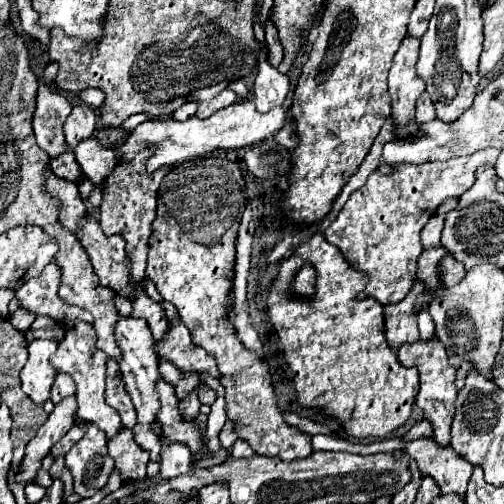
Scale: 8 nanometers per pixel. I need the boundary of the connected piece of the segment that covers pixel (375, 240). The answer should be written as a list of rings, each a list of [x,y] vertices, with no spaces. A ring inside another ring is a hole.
[[[484,149],[468,157],[448,159],[444,163],[422,163],[394,167],[390,175],[374,171],[368,181],[350,195],[336,221],[324,231],[326,241],[340,249],[344,259],[358,271],[364,271],[376,285],[366,285],[356,299],[372,297],[382,305],[400,303],[416,279],[418,257],[422,253],[420,231],[448,197],[460,197],[474,183],[476,169],[494,165],[500,151]]]

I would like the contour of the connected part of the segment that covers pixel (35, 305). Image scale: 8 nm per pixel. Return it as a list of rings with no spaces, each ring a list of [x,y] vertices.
[[[52,261],[44,267],[44,271],[26,281],[18,291],[16,299],[20,301],[20,307],[36,313],[36,315],[48,315],[60,325],[68,327],[72,321],[88,321],[94,323],[92,314],[80,307],[74,307],[58,297],[58,283],[60,283],[60,269]]]

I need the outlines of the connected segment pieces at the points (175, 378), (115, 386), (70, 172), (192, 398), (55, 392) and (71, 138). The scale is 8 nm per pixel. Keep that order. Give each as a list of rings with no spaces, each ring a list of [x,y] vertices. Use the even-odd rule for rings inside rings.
[[[160,359],[160,371],[170,371],[168,373],[168,383],[174,385],[178,399],[182,399],[184,395],[188,395],[192,389],[196,389],[200,385],[198,373],[180,371],[180,369],[176,369],[176,365],[172,365],[172,363],[164,361],[164,359]]]
[[[109,357],[106,367],[106,401],[110,407],[114,407],[120,413],[124,427],[132,429],[136,425],[136,409],[132,407],[132,401],[128,399],[119,365],[113,358]]]
[[[68,149],[68,151],[64,151],[64,155],[52,159],[50,165],[52,165],[52,173],[56,177],[68,179],[68,181],[78,181],[82,177],[80,165],[76,163],[76,157],[74,157],[74,151],[72,149]]]
[[[192,391],[192,395],[184,397],[180,401],[180,415],[186,419],[186,421],[194,421],[196,415],[200,411],[200,401],[198,401],[198,391]]]
[[[58,375],[52,387],[52,403],[60,403],[66,397],[72,397],[76,393],[76,385],[72,383],[72,379],[68,379],[68,375]]]
[[[78,105],[72,109],[64,123],[64,137],[68,147],[76,147],[84,139],[88,139],[94,133],[96,121],[94,121],[94,111],[88,105]]]

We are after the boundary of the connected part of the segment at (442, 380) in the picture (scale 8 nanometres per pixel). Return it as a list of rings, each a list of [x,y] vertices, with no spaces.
[[[434,337],[432,341],[418,341],[414,345],[402,345],[398,349],[398,361],[404,367],[418,367],[420,373],[420,393],[416,397],[416,405],[424,411],[424,419],[432,423],[434,429],[434,441],[450,445],[450,425],[454,417],[454,403],[458,397],[458,389],[454,385],[454,367],[448,365],[448,355],[444,345]]]

